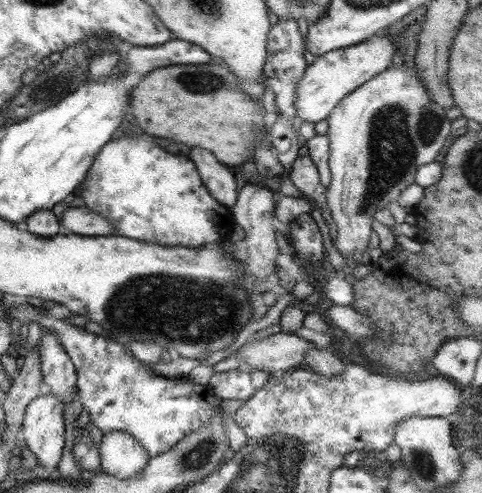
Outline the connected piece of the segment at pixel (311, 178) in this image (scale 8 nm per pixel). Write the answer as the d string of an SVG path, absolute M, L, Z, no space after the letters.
M302 156L297 165L291 169L288 177L303 195L314 199L327 227L335 229L335 222L331 219L329 208L325 201L326 189L319 183L318 171L314 163Z

